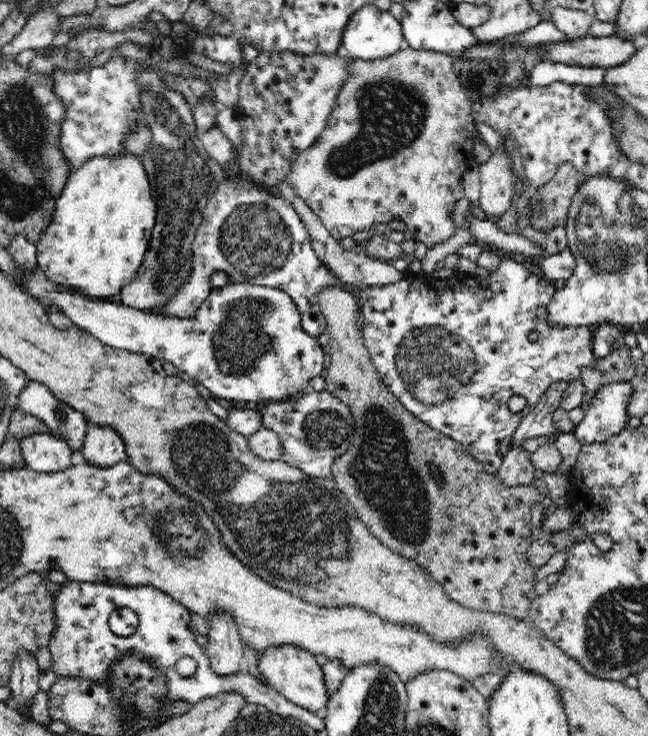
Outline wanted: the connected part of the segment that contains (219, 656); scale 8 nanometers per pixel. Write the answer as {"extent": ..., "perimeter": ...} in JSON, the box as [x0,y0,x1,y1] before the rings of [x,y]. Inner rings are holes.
{"extent":[204,614,244,678],"perimeter":[[[212,614],[206,621],[208,643],[204,652],[209,656],[211,671],[220,678],[236,675],[244,656],[238,627],[226,615]]]}

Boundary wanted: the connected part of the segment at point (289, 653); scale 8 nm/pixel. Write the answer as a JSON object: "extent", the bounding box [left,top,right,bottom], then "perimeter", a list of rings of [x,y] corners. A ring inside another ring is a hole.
{"extent":[257,646,331,712],"perimeter":[[[294,646],[274,647],[259,656],[257,668],[266,684],[290,700],[290,703],[312,712],[328,708],[331,697],[329,686],[322,667],[316,663],[311,652]]]}

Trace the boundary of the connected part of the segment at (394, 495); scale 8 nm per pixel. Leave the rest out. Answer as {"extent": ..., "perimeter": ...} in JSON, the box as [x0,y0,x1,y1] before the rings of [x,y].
{"extent":[316,285,544,618],"perimeter":[[[324,285],[316,298],[326,317],[327,331],[332,334],[328,368],[324,373],[325,389],[350,409],[355,424],[348,450],[333,460],[331,474],[335,487],[346,495],[360,520],[382,544],[400,556],[415,560],[433,580],[444,585],[453,600],[460,601],[466,608],[528,618],[529,606],[539,595],[534,589],[537,568],[528,560],[526,550],[532,544],[532,528],[537,523],[537,509],[544,496],[538,493],[534,484],[502,486],[496,474],[484,472],[483,464],[466,447],[430,428],[391,394],[372,363],[358,330],[356,295]]]}

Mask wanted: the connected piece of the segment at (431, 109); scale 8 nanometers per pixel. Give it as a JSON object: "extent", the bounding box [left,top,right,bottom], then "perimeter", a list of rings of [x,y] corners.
{"extent":[286,45,481,248],"perimeter":[[[405,45],[400,51],[388,58],[375,57],[374,60],[362,60],[361,57],[347,58],[347,77],[343,80],[342,88],[335,97],[335,106],[330,112],[330,118],[326,120],[326,128],[315,140],[314,144],[302,151],[286,176],[287,186],[294,187],[295,195],[301,199],[321,224],[328,230],[328,233],[340,242],[348,240],[357,232],[368,231],[376,224],[389,223],[393,220],[404,222],[414,235],[414,240],[424,243],[427,248],[434,247],[440,242],[452,238],[457,230],[454,223],[454,208],[456,202],[464,196],[464,189],[461,185],[462,175],[468,169],[475,167],[472,149],[474,142],[481,138],[480,129],[477,128],[476,114],[470,107],[468,96],[460,86],[458,76],[454,73],[452,65],[452,54],[440,51],[416,50]]]}

